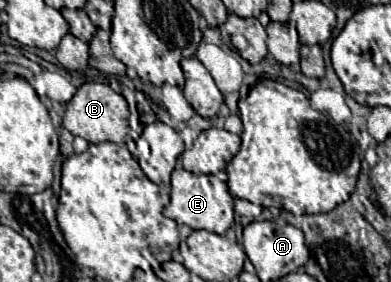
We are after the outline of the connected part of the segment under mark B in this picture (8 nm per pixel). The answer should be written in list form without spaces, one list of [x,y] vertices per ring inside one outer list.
[[[86,82],[82,84],[72,100],[66,106],[64,112],[64,128],[70,130],[74,136],[82,136],[90,144],[98,142],[114,142],[114,144],[126,144],[128,138],[128,104],[122,94],[116,94],[108,84],[96,84]]]

